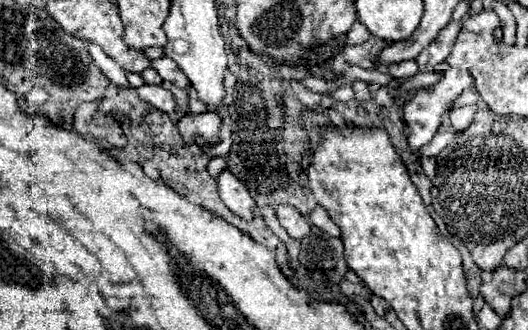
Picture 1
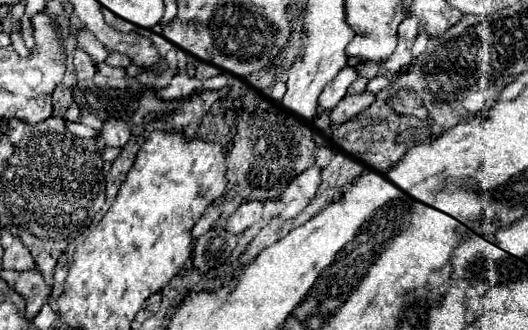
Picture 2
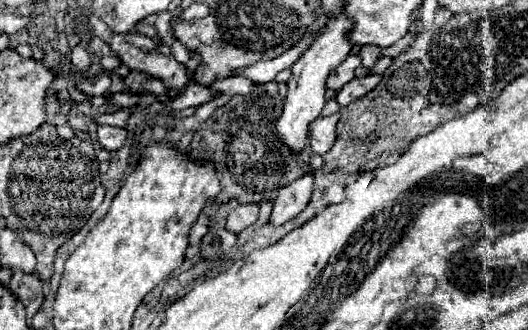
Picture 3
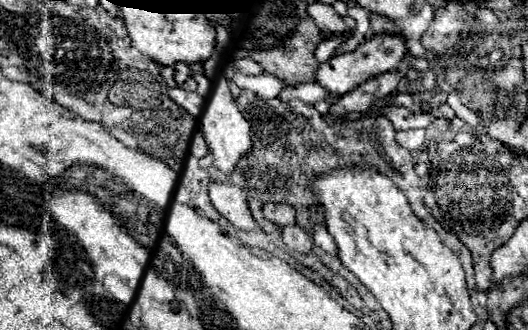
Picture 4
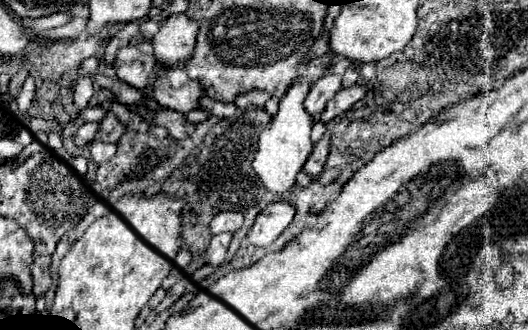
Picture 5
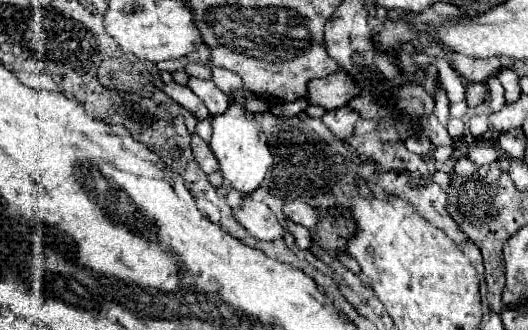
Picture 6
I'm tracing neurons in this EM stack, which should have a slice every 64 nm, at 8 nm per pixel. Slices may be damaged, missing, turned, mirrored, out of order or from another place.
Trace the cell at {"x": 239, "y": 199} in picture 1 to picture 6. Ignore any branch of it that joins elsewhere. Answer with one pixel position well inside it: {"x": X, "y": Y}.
{"x": 260, "y": 221}

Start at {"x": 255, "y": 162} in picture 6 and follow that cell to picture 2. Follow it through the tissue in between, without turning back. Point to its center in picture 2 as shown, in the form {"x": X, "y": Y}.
{"x": 322, "y": 55}

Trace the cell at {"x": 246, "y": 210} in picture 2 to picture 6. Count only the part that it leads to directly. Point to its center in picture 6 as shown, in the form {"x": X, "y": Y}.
{"x": 299, "y": 213}

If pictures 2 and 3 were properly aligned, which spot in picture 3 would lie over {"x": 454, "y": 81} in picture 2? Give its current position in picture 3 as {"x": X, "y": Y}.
{"x": 457, "y": 77}

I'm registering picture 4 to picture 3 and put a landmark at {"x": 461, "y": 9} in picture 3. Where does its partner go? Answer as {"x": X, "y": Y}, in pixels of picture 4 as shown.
{"x": 72, "y": 8}

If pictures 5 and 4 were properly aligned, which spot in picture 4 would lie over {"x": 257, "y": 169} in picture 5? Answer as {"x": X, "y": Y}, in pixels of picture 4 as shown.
{"x": 255, "y": 158}

